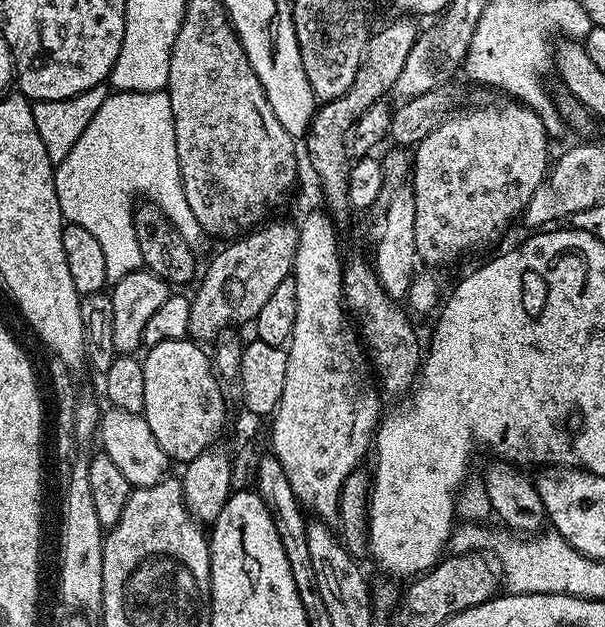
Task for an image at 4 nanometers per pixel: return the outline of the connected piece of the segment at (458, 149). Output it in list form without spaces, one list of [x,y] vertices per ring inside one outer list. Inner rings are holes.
[[[500,98],[478,108],[458,111],[444,120],[412,153],[411,187],[415,196],[415,246],[426,265],[449,264],[464,252],[473,252],[484,244],[493,244],[509,228],[513,219],[525,211],[531,194],[540,186],[551,164],[544,139],[532,136],[525,124],[536,125],[538,118],[527,105],[512,98]]]

